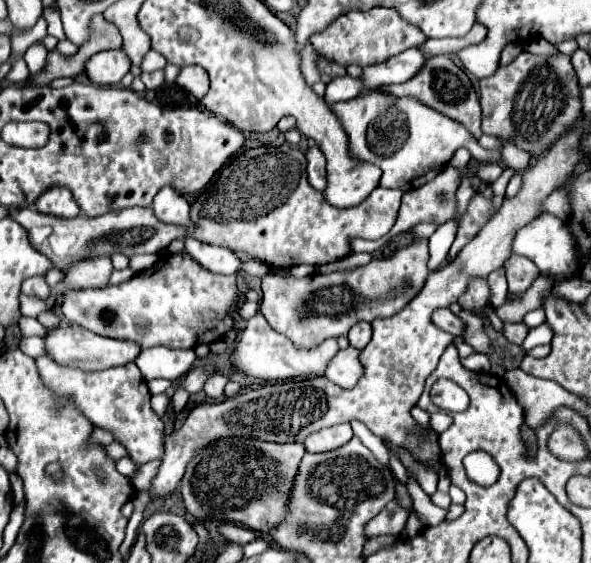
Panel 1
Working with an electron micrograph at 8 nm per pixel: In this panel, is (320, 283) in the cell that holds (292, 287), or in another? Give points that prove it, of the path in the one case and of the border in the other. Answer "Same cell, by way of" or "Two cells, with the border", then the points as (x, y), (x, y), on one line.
Same cell, by way of (306, 288)

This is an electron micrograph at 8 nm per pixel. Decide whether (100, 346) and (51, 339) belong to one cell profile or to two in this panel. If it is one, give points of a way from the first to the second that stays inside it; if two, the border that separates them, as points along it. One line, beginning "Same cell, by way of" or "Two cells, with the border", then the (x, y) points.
Same cell, by way of (76, 351)

